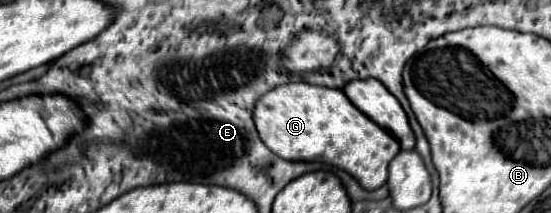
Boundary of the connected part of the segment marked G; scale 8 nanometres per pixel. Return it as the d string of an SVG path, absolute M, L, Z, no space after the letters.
M305 81L277 85L255 105L253 119L263 143L279 157L291 161L323 161L351 173L363 189L387 183L387 169L401 151L397 139L363 115L343 89L309 85Z

